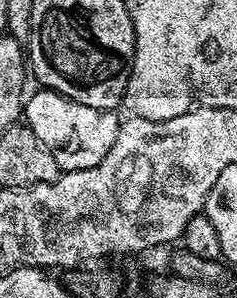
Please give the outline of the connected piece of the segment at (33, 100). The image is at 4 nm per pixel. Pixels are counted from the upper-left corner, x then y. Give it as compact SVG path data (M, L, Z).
M35 89L35 94L25 99L24 122L36 132L36 140L52 152L59 171L83 170L96 168L104 156L108 156L112 144L116 144L119 115L112 110L88 108L88 104L80 104L71 98L57 94L55 90Z

